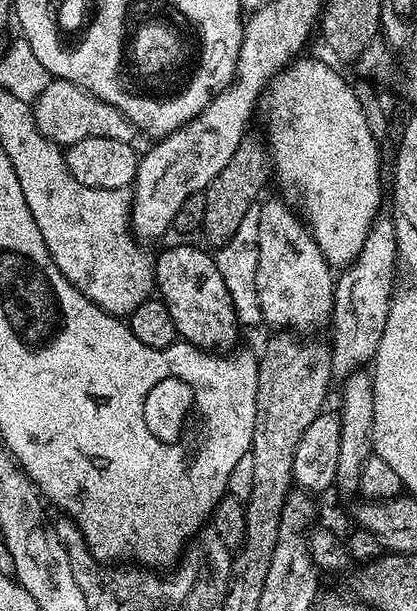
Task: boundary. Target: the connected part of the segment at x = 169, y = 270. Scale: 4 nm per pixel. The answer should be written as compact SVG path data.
M175 244L160 256L156 255L157 296L169 310L176 333L186 343L204 350L231 350L236 347L235 339L239 336L241 325L233 310L233 298L229 298L229 290L221 278L221 270L217 270L214 255L207 252L191 244Z

